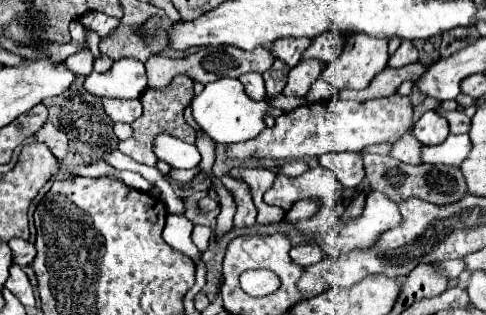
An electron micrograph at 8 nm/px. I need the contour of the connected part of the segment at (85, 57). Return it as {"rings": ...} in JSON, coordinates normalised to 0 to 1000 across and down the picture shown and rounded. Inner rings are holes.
{"rings":[[[177,156],[142,178],[132,197],[158,238],[181,241],[191,225],[193,181],[185,159]]]}

